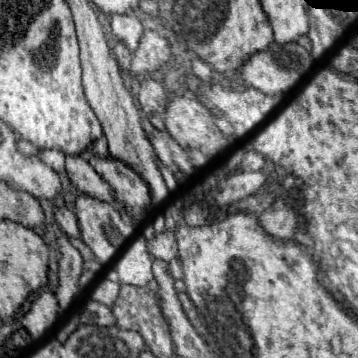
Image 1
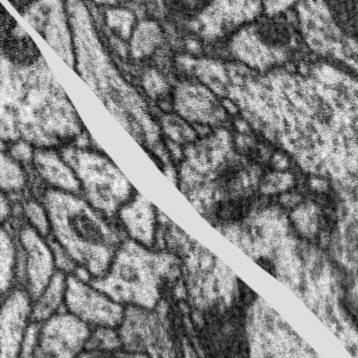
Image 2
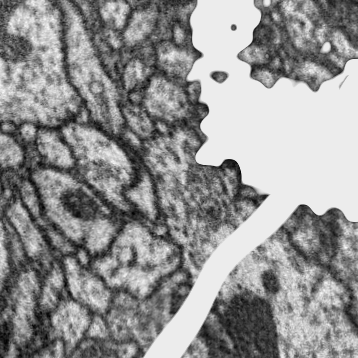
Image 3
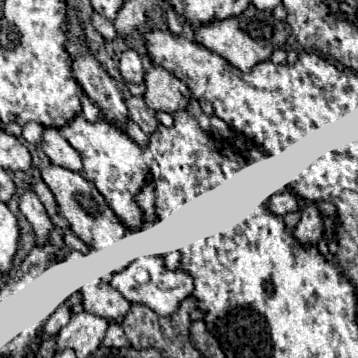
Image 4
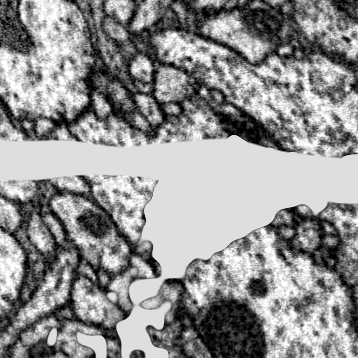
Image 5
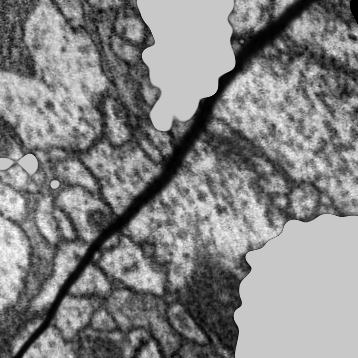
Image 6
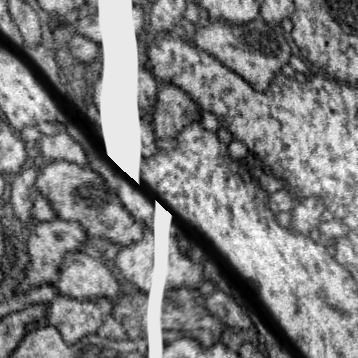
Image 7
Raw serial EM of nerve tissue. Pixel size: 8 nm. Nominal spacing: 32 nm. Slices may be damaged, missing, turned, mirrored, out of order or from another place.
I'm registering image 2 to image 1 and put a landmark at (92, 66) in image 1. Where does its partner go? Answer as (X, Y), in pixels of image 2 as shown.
(85, 55)

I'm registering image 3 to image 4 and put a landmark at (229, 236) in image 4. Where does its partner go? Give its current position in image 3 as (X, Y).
(209, 212)

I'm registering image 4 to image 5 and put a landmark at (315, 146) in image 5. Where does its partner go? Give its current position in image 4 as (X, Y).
(320, 172)

